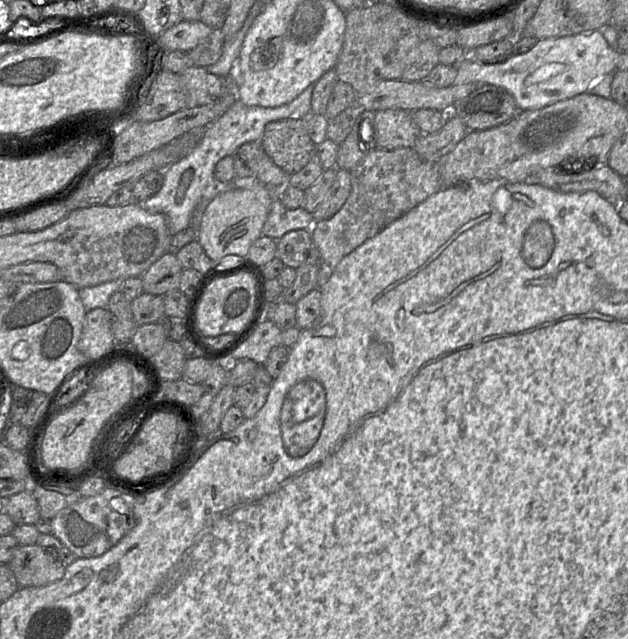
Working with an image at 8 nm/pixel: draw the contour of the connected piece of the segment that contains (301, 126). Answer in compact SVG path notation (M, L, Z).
M283 119L268 123L261 145L271 160L289 176L302 170L315 151L306 120Z

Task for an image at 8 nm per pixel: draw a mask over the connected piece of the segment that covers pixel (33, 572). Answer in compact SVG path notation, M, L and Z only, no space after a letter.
M37 544L18 545L8 563L20 587L46 586L60 580L66 567Z

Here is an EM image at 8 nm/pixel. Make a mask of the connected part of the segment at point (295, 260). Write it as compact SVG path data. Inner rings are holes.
M310 229L290 231L277 241L277 258L296 270L305 262L312 246Z

